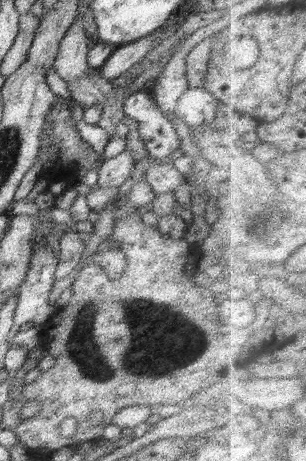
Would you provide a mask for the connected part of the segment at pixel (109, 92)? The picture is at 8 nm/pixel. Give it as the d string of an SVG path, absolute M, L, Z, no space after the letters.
M100 75L81 76L78 80L67 82L67 89L72 99L83 109L94 105L102 105L102 113L97 125L109 134L108 139L113 140L118 124L125 117L124 101L128 97L130 85L114 87L111 81L103 79Z

